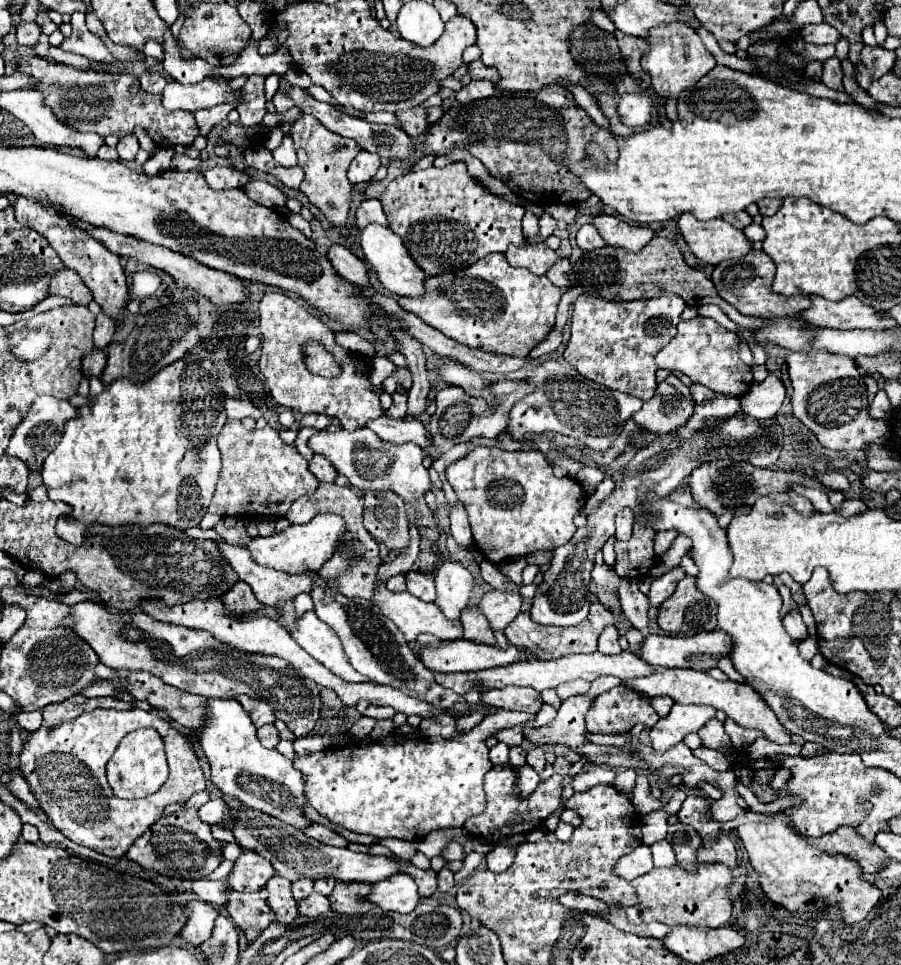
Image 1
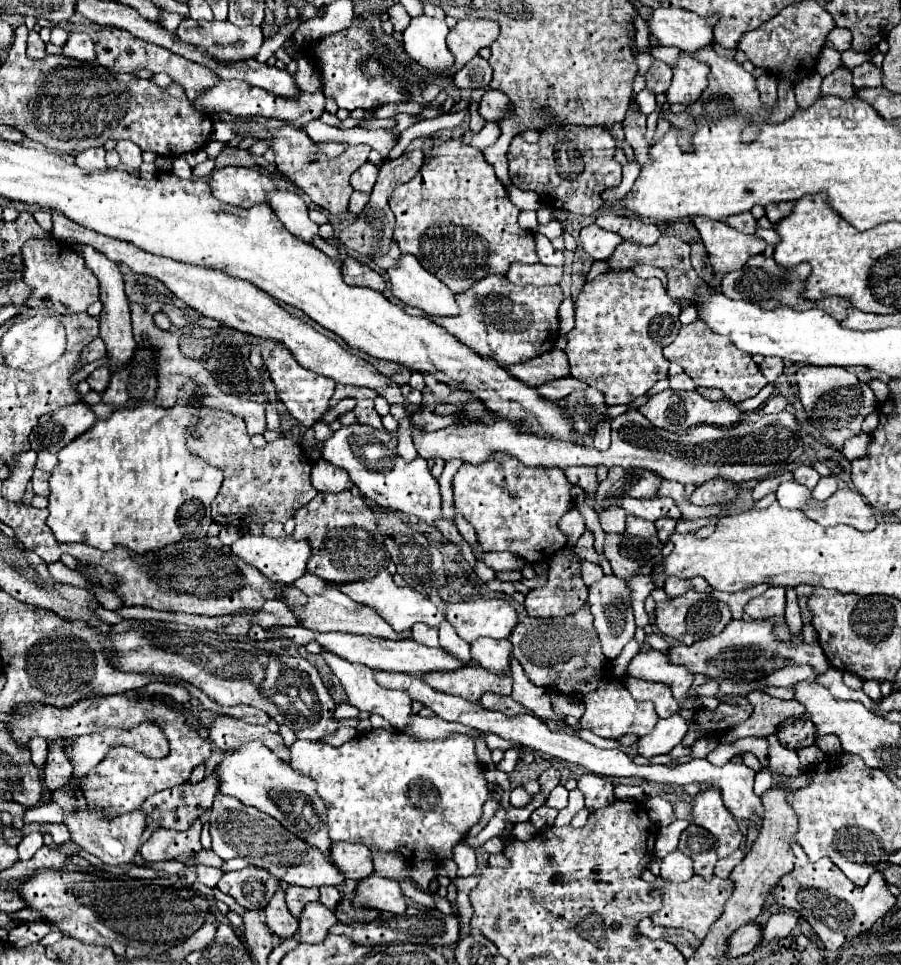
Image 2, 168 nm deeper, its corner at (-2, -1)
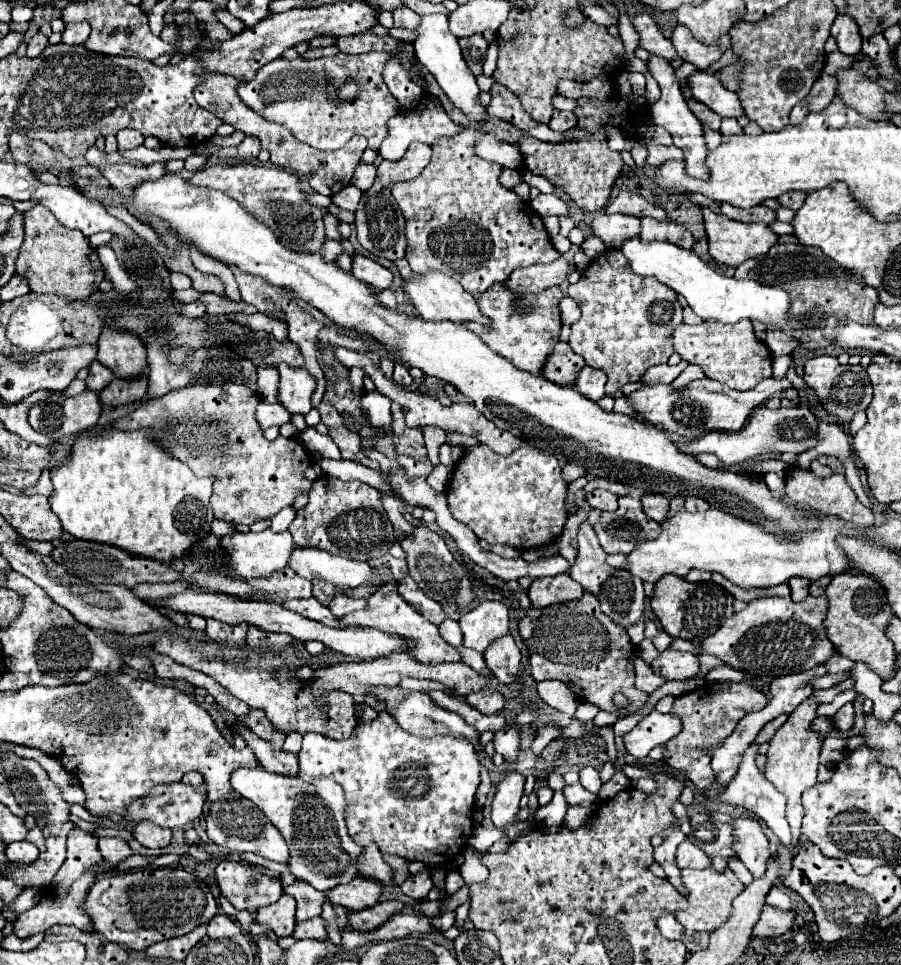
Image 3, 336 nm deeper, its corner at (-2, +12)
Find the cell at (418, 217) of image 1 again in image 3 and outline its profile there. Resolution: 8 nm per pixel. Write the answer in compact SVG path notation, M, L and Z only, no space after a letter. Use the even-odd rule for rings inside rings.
M463 128L459 136L453 136L451 140L439 140L439 144L433 148L431 162L417 176L417 180L395 184L391 194L407 220L407 262L411 270L417 274L431 270L443 272L445 276L455 278L475 298L479 298L485 290L491 288L491 284L507 282L513 270L553 262L561 258L561 252L553 248L543 220L531 208L531 204L523 202L513 190L499 184L501 166L475 156L471 148L471 140L475 140L475 136L483 136L483 130Z

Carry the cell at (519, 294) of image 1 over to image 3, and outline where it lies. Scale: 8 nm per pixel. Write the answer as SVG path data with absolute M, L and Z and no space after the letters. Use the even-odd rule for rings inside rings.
M495 284L491 290L487 290L477 300L481 312L487 314L489 320L493 322L493 328L487 330L481 324L465 324L465 326L467 330L475 332L493 352L507 358L519 370L541 376L541 370L547 358L551 356L553 346L559 342L559 334L561 334L559 302L561 298L563 298L563 292L559 286L547 288L547 292L541 292L541 294L515 296L509 288L505 288L505 284Z

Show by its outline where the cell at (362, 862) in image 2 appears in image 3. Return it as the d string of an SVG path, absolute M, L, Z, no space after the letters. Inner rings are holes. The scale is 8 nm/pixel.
M375 844L365 846L365 854L359 856L359 872L361 876L377 880L383 886L395 886L393 868L383 860L383 854Z

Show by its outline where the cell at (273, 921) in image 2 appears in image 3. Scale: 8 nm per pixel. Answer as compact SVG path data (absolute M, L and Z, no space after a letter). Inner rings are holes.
M283 894L275 904L259 908L255 922L267 924L279 938L289 936L295 928L295 898Z

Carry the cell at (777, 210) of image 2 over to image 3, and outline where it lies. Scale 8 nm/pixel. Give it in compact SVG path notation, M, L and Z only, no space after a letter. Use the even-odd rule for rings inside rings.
M787 192L787 194L779 196L779 202L781 202L781 206L785 206L785 208L799 210L799 208L803 206L805 198L807 198L807 194L805 194L805 192Z

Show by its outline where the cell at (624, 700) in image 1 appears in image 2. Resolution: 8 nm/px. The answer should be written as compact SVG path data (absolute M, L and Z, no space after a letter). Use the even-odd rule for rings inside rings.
M583 605L571 617L525 617L515 625L509 641L513 643L513 657L523 665L531 683L539 687L553 687L557 693L585 699L585 723L581 723L583 729L605 739L617 739L627 733L643 737L655 727L659 717L653 703L637 703L621 683L609 677L607 659L601 657L601 645L593 629L593 615L587 605Z

